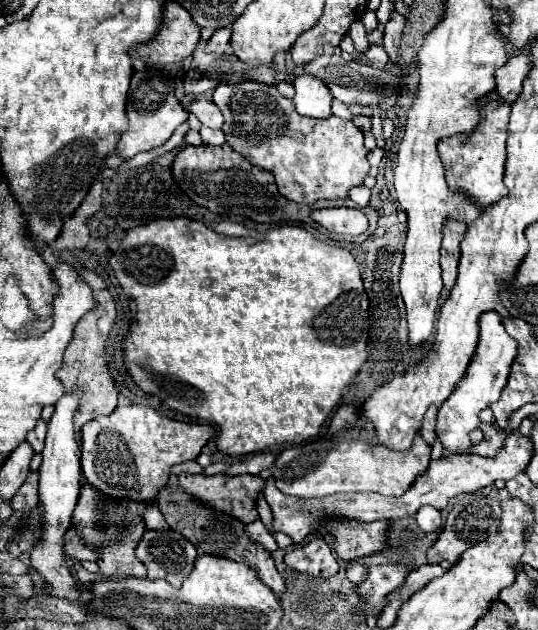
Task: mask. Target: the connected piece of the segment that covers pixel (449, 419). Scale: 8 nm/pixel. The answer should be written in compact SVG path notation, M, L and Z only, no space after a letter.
M491 310L481 316L479 326L481 326L481 338L475 352L477 356L469 364L467 372L459 380L459 386L451 392L447 402L441 404L439 414L437 414L435 432L437 432L437 438L443 442L443 448L447 454L467 454L473 448L469 440L469 432L479 426L481 422L479 412L499 400L501 390L505 388L509 372L511 372L511 362L515 362L517 342L505 332L503 318L495 310Z

